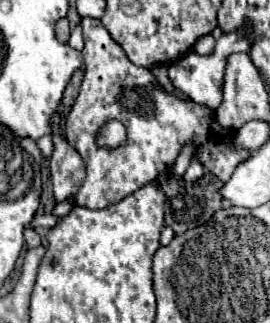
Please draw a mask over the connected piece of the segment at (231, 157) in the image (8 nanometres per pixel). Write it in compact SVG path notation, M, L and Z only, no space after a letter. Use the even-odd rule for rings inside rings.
M82 19L84 29L84 79L78 97L66 115L66 139L78 149L86 163L86 181L76 193L76 205L88 209L104 209L126 195L138 191L154 181L158 173L166 171L178 157L186 143L194 143L196 157L206 171L220 181L228 181L240 161L250 157L248 149L236 149L232 129L220 129L214 109L206 105L178 99L162 89L146 67L136 67L124 49L110 37L100 19ZM118 119L128 129L128 143L118 149L96 149L96 129L106 121Z

